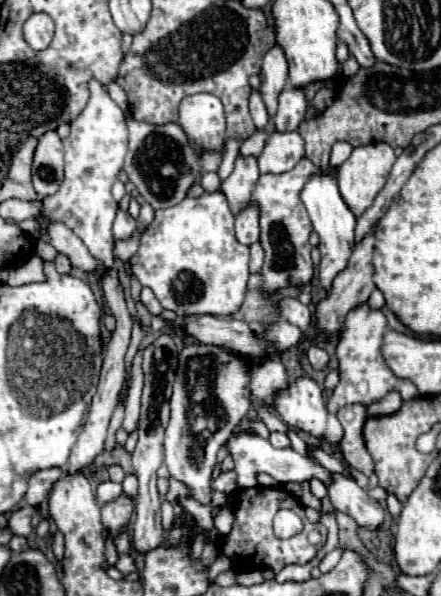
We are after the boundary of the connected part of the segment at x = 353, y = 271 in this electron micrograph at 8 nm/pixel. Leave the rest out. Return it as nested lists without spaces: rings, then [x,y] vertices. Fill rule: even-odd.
[[[372,228],[354,248],[352,252],[352,258],[348,262],[348,268],[338,274],[334,278],[334,284],[332,284],[332,290],[330,294],[326,296],[326,300],[322,300],[318,304],[318,310],[316,310],[316,318],[318,318],[318,332],[326,334],[326,336],[332,336],[332,334],[338,334],[338,330],[342,328],[342,318],[346,318],[346,314],[354,308],[354,306],[360,306],[362,302],[368,300],[368,296],[372,294],[372,290],[376,288],[372,276],[374,276],[374,266],[372,266],[372,256],[374,256],[374,232],[376,228]]]

